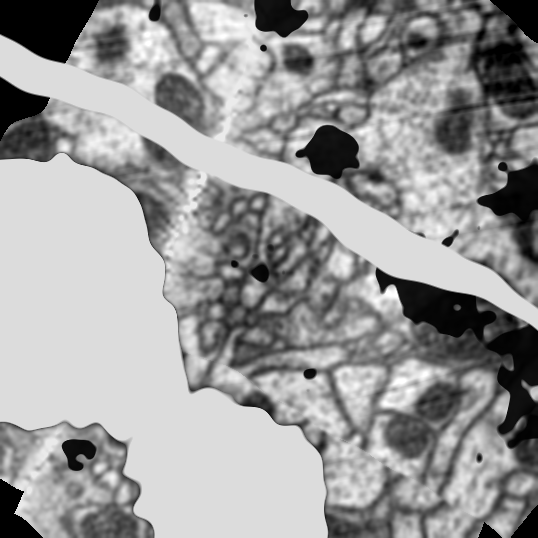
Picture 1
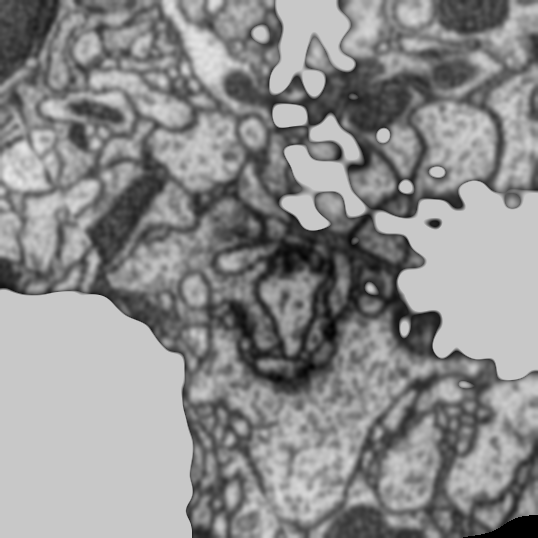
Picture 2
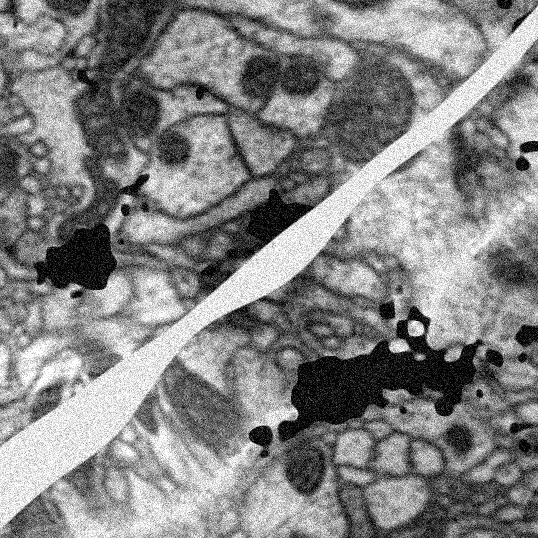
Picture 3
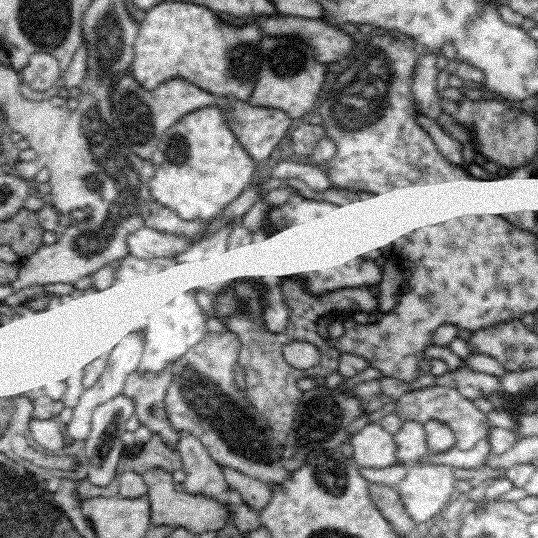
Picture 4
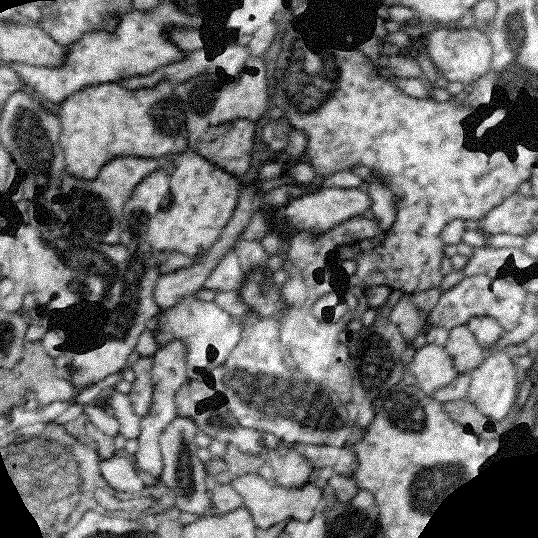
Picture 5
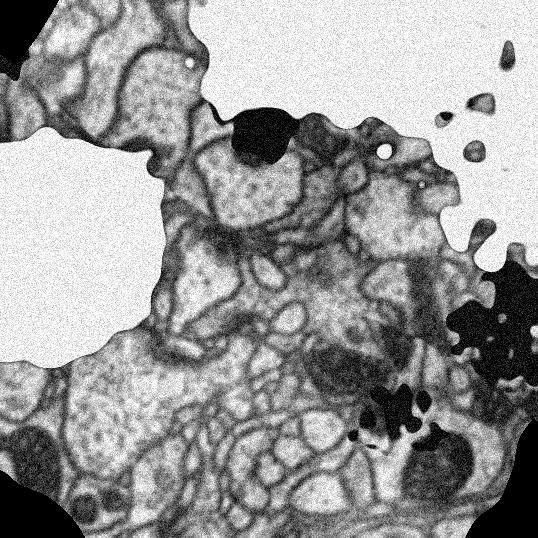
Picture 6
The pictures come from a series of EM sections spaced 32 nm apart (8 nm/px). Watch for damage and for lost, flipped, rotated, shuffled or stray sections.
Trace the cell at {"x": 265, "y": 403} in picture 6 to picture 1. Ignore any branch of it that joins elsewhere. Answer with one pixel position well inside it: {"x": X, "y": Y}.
{"x": 283, "y": 123}

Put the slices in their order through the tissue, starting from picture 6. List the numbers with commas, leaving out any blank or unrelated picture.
6, 2, 4, 5, 3, 1

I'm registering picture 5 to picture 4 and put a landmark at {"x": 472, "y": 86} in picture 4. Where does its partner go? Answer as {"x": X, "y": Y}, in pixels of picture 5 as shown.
{"x": 409, "y": 23}

